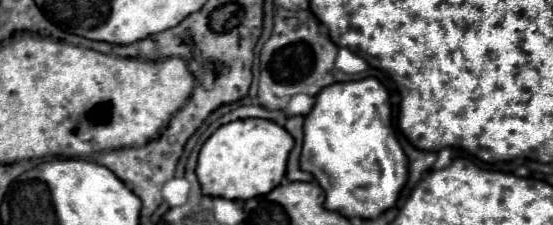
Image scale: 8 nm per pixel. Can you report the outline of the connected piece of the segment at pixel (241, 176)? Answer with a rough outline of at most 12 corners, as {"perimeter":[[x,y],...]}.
{"perimeter":[[271,120],[217,128],[203,192],[249,200],[285,176],[293,136]]}

